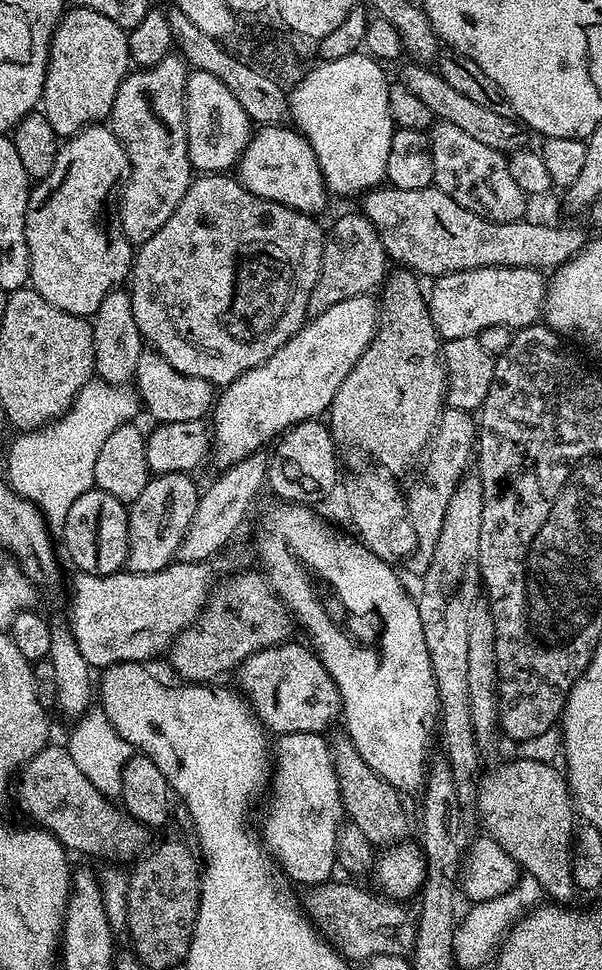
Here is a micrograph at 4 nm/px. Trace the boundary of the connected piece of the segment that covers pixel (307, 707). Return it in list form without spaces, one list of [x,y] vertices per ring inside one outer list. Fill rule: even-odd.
[[[292,643],[263,648],[242,661],[238,669],[239,691],[269,733],[279,734],[283,728],[327,733],[327,728],[342,716],[338,686],[311,647]]]

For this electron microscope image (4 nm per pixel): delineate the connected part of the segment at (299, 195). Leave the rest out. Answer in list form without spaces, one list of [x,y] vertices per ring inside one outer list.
[[[283,123],[257,127],[234,172],[241,186],[250,190],[250,194],[285,204],[287,208],[299,212],[320,214],[316,212],[322,211],[324,203],[330,200],[324,175],[310,142],[295,127]]]

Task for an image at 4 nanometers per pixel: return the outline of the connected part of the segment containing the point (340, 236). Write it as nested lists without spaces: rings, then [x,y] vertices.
[[[356,210],[349,216],[338,217],[336,225],[329,227],[324,237],[318,282],[310,290],[309,317],[330,310],[337,302],[346,302],[346,298],[375,293],[383,285],[389,268],[390,257],[379,240],[378,230],[367,217]]]

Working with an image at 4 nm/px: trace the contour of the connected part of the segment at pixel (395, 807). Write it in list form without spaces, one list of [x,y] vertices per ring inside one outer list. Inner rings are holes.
[[[341,738],[336,744],[333,743],[332,749],[332,759],[335,762],[335,773],[338,774],[340,796],[343,798],[347,819],[358,826],[375,847],[399,843],[405,837],[403,835],[408,826],[401,793],[380,775],[374,774],[374,770],[362,761],[362,756],[358,754],[351,740]]]

